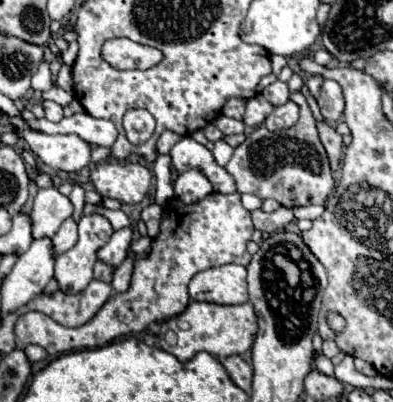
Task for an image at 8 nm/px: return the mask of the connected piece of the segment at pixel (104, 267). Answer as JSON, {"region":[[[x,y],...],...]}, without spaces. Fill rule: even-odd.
{"region":[[[96,262],[96,266],[94,266],[94,278],[96,280],[102,280],[102,282],[110,282],[112,280],[112,266],[108,266],[108,264],[104,264],[104,262]]]}

